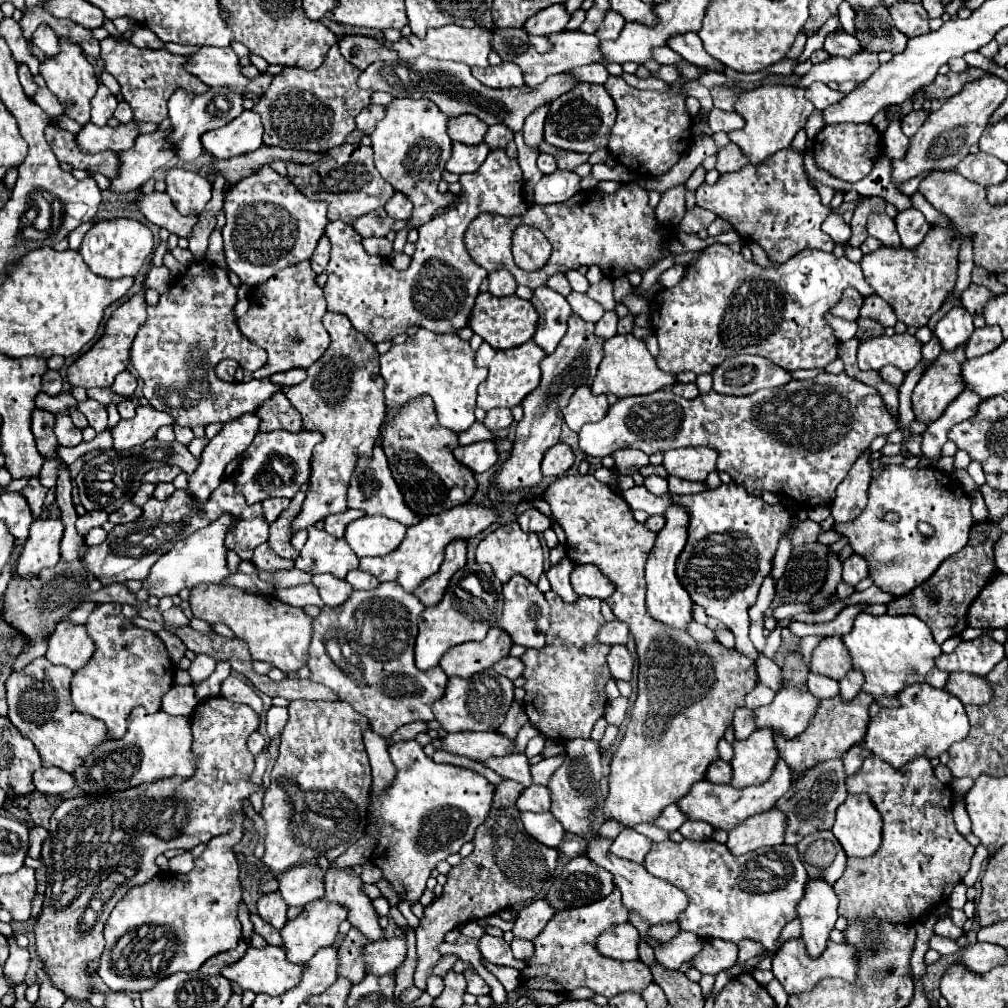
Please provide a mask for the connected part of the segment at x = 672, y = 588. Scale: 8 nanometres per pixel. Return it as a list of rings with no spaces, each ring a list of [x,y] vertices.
[[[672,504],[666,514],[666,524],[664,528],[658,532],[656,536],[656,544],[648,556],[646,562],[646,582],[648,582],[648,596],[646,596],[646,606],[650,616],[654,616],[654,620],[664,622],[672,628],[688,628],[688,622],[692,620],[690,610],[692,610],[692,600],[688,596],[688,592],[682,588],[682,584],[676,578],[676,558],[680,556],[680,552],[684,550],[686,538],[688,538],[688,510],[682,508],[680,504]]]

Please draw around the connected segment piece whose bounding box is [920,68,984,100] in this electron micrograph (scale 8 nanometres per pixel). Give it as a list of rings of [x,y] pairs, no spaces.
[[[968,68],[962,74],[956,72],[948,72],[948,74],[938,74],[936,80],[932,84],[926,84],[920,92],[924,92],[924,96],[928,100],[946,100],[950,96],[954,96],[954,92],[962,90],[962,84],[970,82],[970,80],[978,80],[984,76],[984,70],[978,68]]]

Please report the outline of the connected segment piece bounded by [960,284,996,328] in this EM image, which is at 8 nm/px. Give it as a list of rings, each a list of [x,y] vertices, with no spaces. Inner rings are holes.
[[[970,284],[968,290],[962,292],[960,296],[960,304],[974,316],[974,326],[976,328],[982,328],[984,326],[984,306],[996,298],[994,292],[990,292],[988,288],[984,286],[978,286],[978,284]]]

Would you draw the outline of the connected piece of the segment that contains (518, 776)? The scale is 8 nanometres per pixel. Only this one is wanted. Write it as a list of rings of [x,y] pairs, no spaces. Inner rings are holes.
[[[510,754],[504,758],[490,758],[490,760],[480,760],[480,764],[484,764],[486,768],[494,770],[496,774],[516,780],[522,786],[530,786],[532,778],[530,778],[530,766],[528,766],[528,758],[524,754]]]

